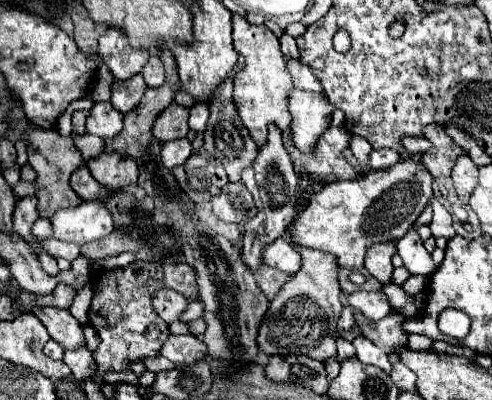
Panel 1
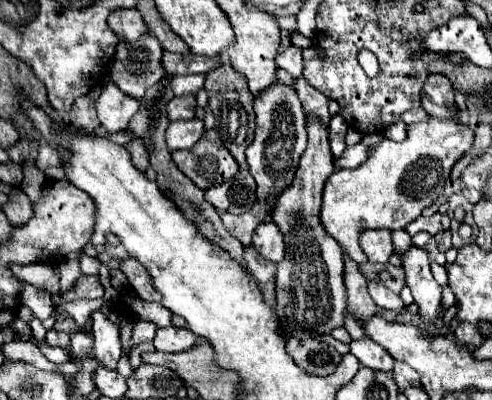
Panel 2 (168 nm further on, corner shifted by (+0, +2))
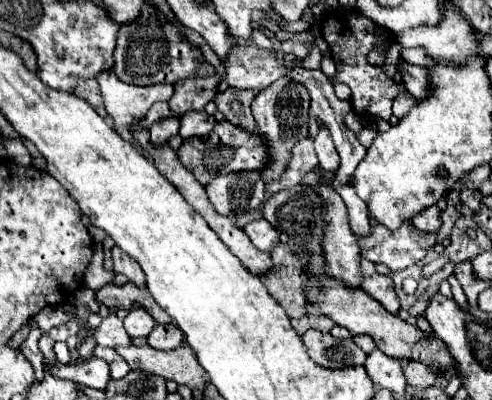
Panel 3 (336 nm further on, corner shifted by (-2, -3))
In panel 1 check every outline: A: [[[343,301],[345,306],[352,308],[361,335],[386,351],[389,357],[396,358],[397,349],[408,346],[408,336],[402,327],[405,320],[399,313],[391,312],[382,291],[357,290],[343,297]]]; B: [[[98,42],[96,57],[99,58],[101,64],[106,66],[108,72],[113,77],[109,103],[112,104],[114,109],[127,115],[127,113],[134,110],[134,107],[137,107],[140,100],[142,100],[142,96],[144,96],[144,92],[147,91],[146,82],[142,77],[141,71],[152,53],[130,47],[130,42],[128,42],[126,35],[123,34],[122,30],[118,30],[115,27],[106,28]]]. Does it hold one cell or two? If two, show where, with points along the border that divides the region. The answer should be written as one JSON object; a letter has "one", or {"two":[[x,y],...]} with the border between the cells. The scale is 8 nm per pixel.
{"A":{"two":[[353,312],[358,311],[366,318],[375,321],[390,312]]},"B":{"two":[[140,74],[134,74],[127,79],[113,82]]}}

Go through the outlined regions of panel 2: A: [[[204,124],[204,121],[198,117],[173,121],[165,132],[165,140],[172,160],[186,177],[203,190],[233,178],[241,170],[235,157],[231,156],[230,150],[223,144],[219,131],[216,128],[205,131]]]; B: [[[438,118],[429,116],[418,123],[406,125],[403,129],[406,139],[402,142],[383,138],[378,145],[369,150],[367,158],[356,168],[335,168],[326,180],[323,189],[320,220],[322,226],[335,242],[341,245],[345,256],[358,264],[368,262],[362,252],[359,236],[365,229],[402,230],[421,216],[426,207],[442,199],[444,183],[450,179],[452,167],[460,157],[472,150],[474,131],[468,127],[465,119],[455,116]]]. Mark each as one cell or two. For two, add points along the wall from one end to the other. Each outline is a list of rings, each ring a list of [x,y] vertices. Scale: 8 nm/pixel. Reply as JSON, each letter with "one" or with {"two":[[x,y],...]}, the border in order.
{"A":{"two":[[205,131],[189,148],[178,148],[170,151]]},"B":"one"}

